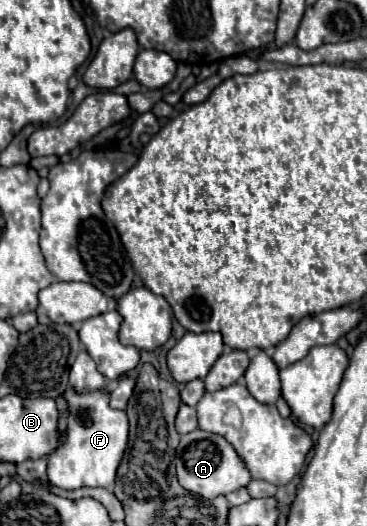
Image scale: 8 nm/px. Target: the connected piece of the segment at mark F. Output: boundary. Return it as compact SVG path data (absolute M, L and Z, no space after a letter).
M67 389L63 397L69 401L69 425L63 445L47 459L47 477L51 485L61 489L79 487L113 487L115 473L123 451L127 447L129 423L125 411L109 407L107 391L93 391L77 395Z

